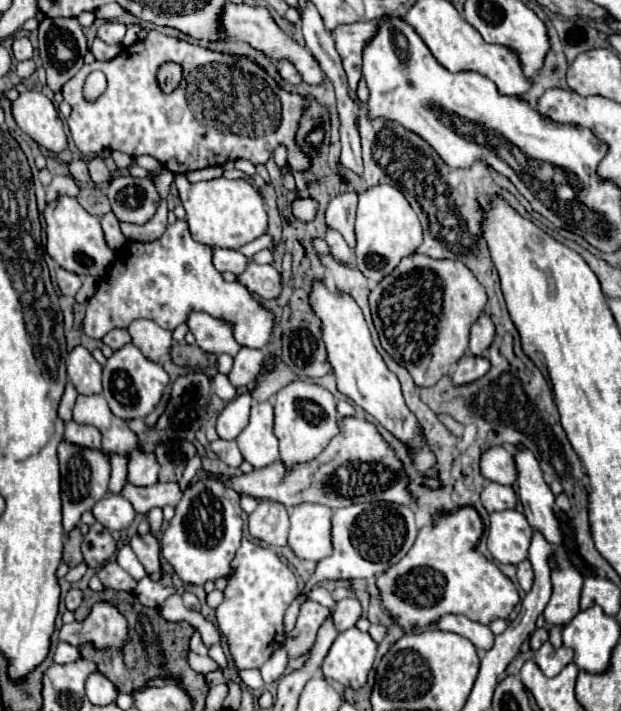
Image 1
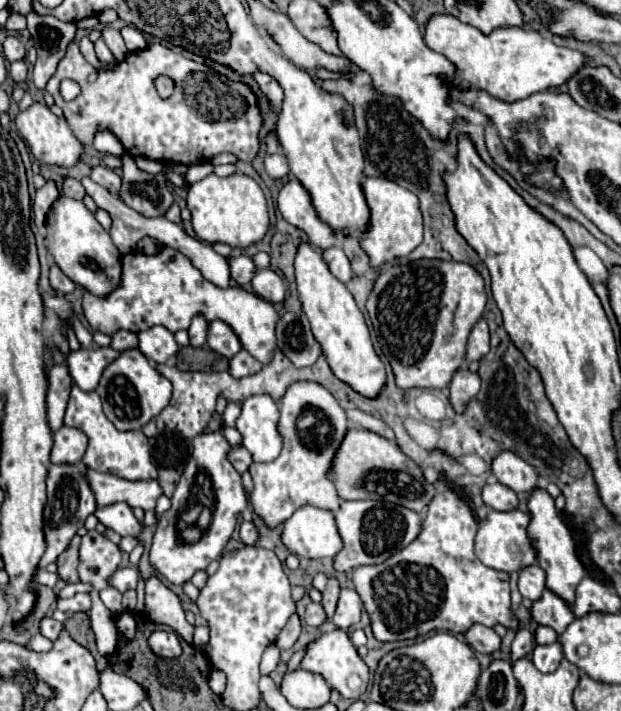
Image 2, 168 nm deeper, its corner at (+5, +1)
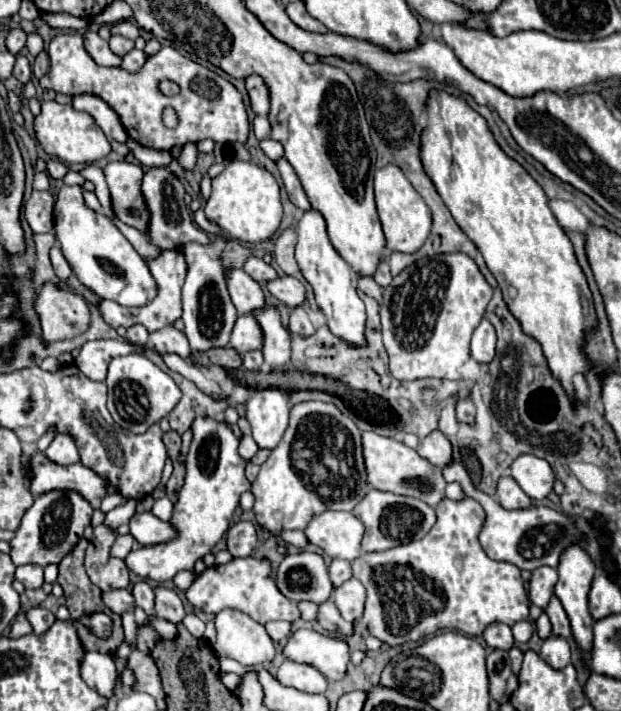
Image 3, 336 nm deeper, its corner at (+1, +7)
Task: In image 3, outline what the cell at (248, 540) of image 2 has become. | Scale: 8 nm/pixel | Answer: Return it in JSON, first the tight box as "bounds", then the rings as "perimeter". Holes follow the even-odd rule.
{"bounds":[226,522,256,556],"perimeter":[[[238,522],[228,530],[226,538],[232,556],[250,556],[256,546],[256,526],[252,522]]]}

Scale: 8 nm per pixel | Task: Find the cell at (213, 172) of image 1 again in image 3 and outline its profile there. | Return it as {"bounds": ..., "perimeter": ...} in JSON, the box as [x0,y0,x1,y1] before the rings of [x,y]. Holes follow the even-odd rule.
{"bounds":[126,137,172,167],"perimeter":[[[128,137],[126,145],[130,153],[133,154],[142,165],[148,167],[168,166],[172,161],[169,151],[146,148],[130,137]]]}

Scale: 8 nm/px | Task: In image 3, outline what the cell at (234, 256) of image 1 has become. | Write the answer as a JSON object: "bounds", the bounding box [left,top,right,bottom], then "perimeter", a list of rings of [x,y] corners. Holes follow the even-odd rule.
{"bounds":[242,256,278,282],"perimeter":[[[250,256],[250,258],[244,262],[242,270],[244,270],[250,278],[254,278],[256,282],[268,282],[268,280],[272,280],[272,278],[278,276],[276,270],[274,270],[270,264],[266,264],[262,258],[258,258],[258,256]]]}

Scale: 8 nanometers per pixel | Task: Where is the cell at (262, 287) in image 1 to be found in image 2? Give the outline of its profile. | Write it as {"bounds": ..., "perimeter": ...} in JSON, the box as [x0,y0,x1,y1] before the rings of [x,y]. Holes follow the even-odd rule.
{"bounds":[252,268,286,304],"perimeter":[[[270,268],[256,272],[256,276],[252,280],[252,288],[260,298],[264,298],[272,304],[284,302],[284,298],[286,298],[286,286],[284,286],[282,276]]]}

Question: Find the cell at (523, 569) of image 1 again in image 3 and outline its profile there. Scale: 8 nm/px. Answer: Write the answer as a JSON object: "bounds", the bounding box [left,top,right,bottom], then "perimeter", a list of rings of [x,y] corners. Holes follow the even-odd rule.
{"bounds":[530,566,558,608],"perimeter":[[[540,566],[536,570],[532,570],[532,578],[530,578],[530,602],[544,608],[554,592],[554,584],[558,580],[558,574],[554,568],[550,566]]]}

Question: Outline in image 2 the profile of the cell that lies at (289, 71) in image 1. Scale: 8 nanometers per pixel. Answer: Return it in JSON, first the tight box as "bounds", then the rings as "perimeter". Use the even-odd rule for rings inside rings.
{"bounds":[254,72,284,112],"perimeter":[[[256,72],[256,74],[254,74],[254,80],[258,82],[258,86],[260,86],[260,90],[264,92],[264,96],[270,100],[274,112],[278,112],[278,108],[280,108],[280,104],[282,104],[282,96],[284,96],[284,92],[282,92],[282,88],[278,86],[278,82],[276,82],[272,76],[264,74],[264,72]]]}

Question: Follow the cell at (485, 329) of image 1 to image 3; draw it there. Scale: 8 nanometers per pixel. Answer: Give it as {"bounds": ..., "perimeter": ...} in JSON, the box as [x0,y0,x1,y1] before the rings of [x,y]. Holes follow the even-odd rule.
{"bounds":[470,318,496,364],"perimeter":[[[484,318],[472,334],[472,344],[470,344],[472,358],[476,362],[488,364],[494,358],[494,348],[496,348],[496,332],[494,326]]]}

